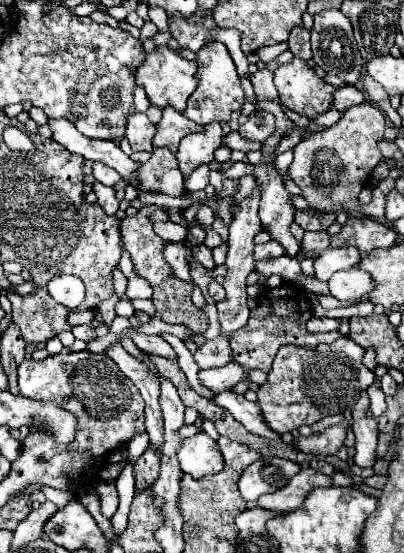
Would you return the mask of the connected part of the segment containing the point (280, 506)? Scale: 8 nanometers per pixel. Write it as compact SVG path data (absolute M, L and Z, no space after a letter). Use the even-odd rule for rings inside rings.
M301 469L283 489L261 495L257 503L261 509L285 513L285 511L293 511L295 507L299 507L311 489L329 487L329 485L331 485L331 477L319 471L313 471L313 469Z

